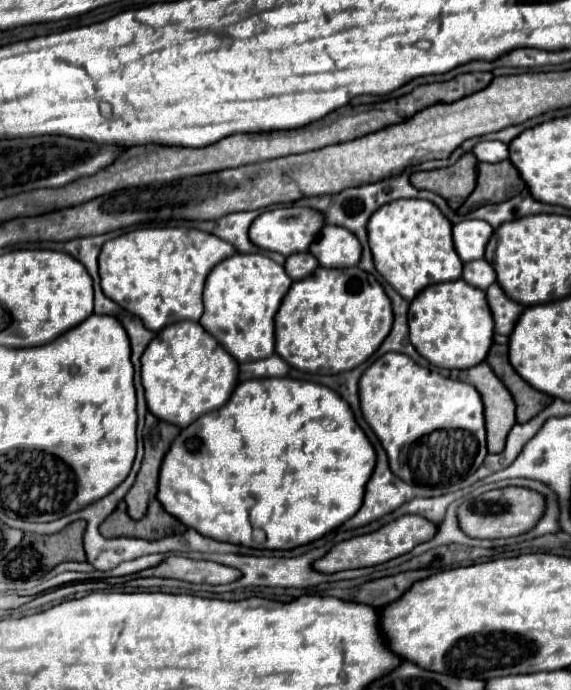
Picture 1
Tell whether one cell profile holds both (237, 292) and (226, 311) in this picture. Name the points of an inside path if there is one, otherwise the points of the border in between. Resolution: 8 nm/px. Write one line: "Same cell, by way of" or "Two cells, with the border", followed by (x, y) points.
Same cell, by way of (229, 303), (229, 312)

